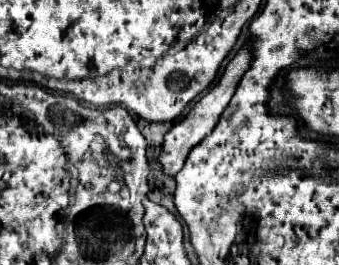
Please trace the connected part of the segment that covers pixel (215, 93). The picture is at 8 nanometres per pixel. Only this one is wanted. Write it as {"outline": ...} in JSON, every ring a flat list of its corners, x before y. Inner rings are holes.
{"outline":[[246,43,246,45,238,51,238,55,230,61,230,65,226,67,226,71,224,71,222,79,218,81,218,85,214,85,214,87,206,93,206,97,202,97,202,99,190,109,190,113,166,133,164,145,162,145,162,153,160,153,160,157,158,157,164,175,174,177,174,175,182,169,182,165,184,165,184,161,186,161,190,149,192,149,194,145,198,145,206,135,210,135,210,131,212,131,214,125,218,123,222,111,228,107,228,103,230,103,230,99,232,99,232,95,234,95,234,91,236,91,236,85,238,85,242,73,250,67,250,61,252,61,252,51,250,51,250,45]]}

